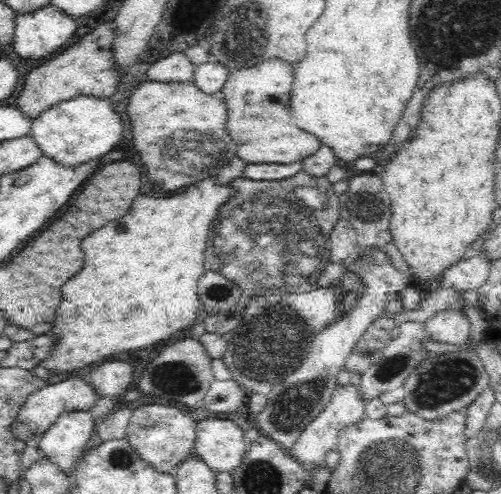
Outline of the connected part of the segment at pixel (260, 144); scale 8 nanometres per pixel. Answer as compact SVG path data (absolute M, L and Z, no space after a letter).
M274 58L229 74L219 95L227 107L227 130L231 140L238 144L237 156L247 164L290 164L313 156L321 148L322 143L316 136L293 124L290 108L292 84L294 84L294 66Z

